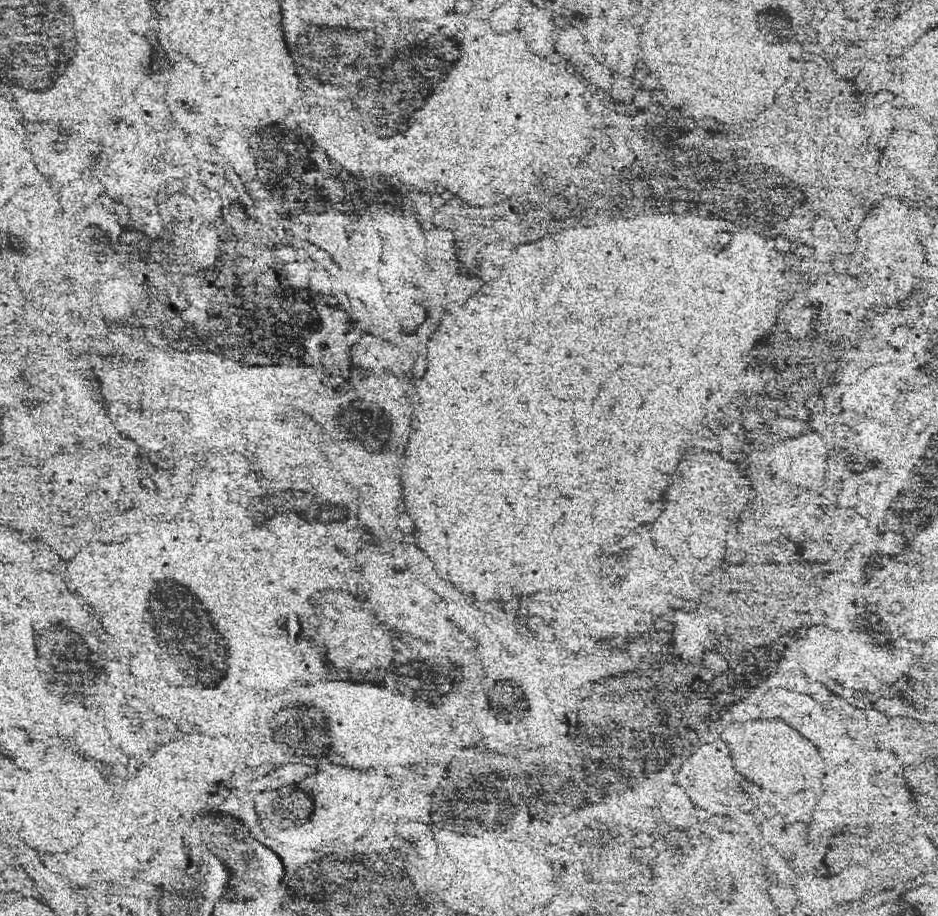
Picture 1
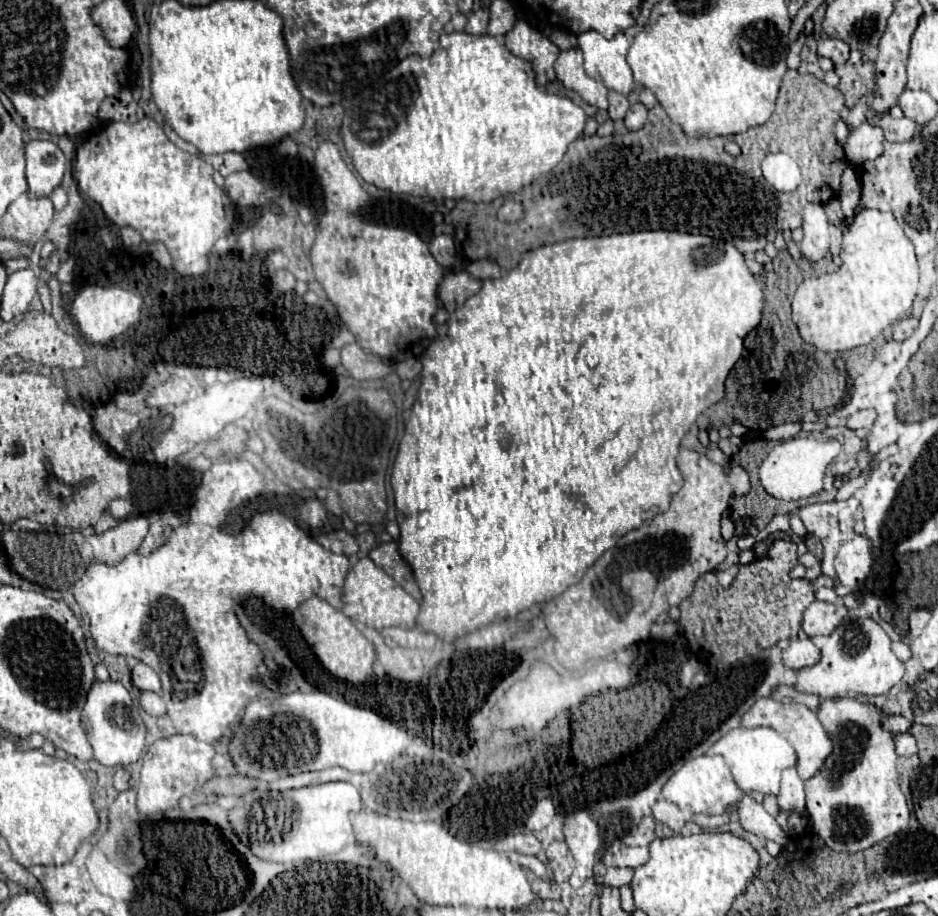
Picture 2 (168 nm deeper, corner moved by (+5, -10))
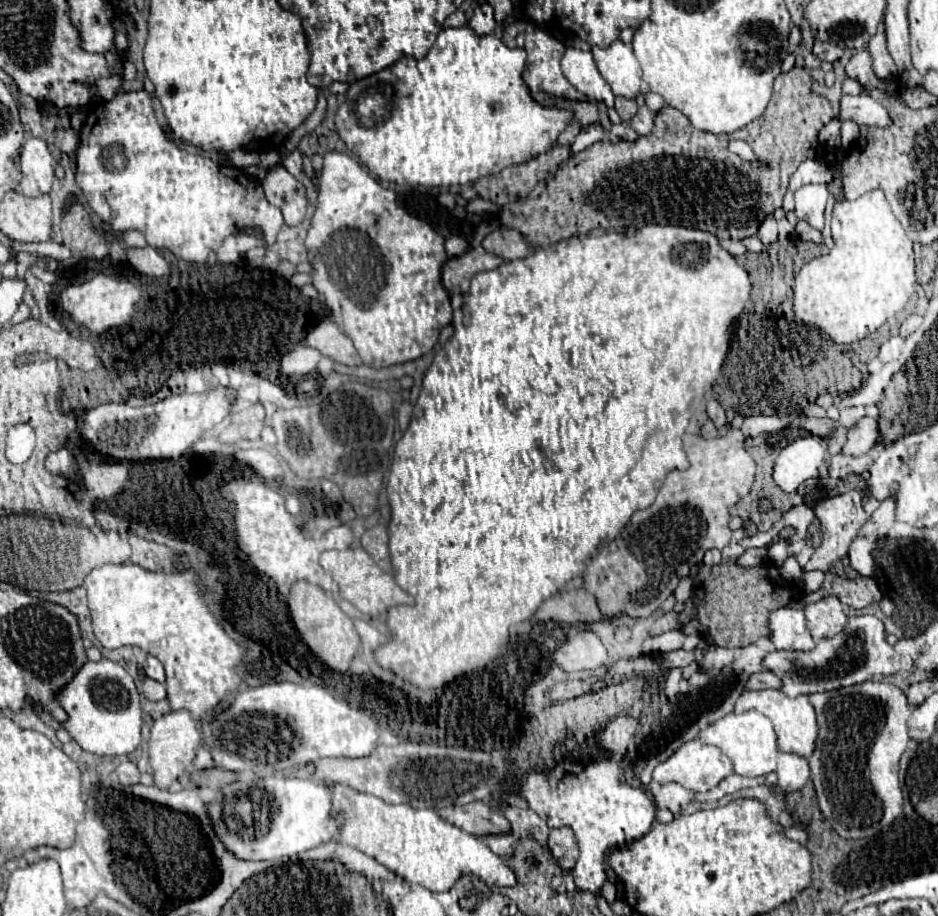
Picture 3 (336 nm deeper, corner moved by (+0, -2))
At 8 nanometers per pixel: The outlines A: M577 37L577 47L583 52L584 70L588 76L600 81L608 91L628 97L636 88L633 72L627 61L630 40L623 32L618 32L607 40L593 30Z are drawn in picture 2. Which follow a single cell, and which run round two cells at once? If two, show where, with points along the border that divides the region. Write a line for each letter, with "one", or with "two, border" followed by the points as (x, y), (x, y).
A: one

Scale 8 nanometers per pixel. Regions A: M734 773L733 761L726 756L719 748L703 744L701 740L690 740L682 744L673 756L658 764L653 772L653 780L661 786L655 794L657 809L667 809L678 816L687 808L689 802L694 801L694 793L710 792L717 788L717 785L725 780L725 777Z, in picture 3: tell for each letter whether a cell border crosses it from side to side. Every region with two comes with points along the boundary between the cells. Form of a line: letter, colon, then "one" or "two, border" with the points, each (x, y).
A: two, border (665, 784), (670, 782), (678, 783), (693, 793)

